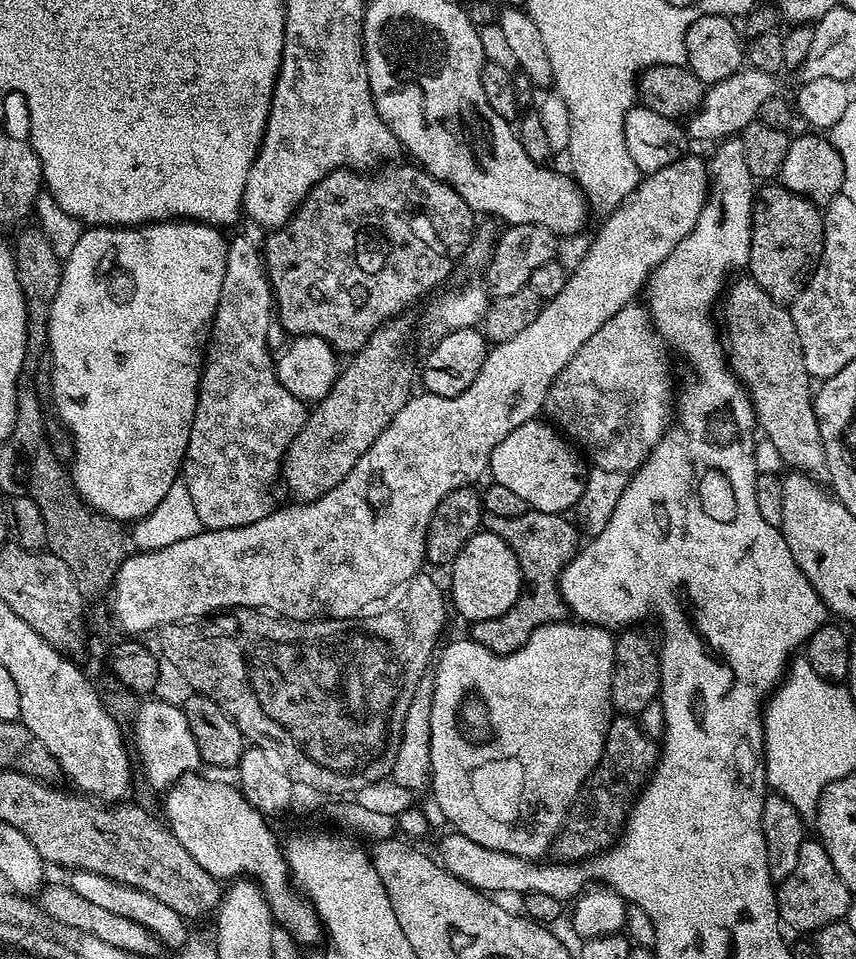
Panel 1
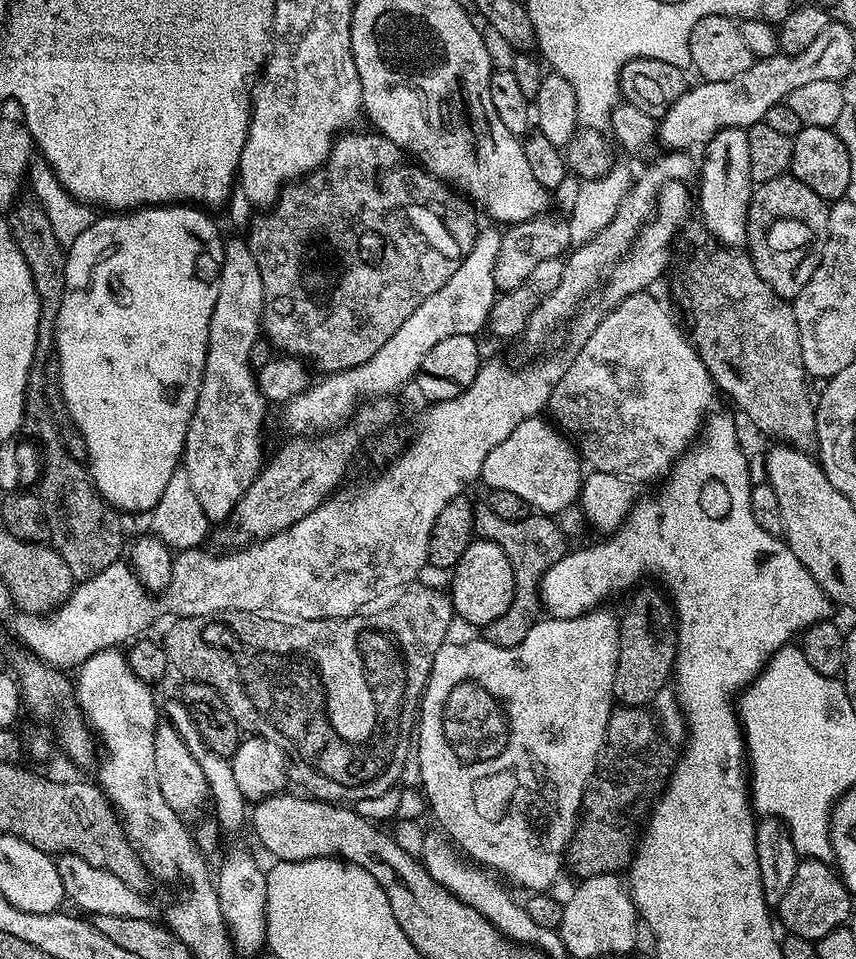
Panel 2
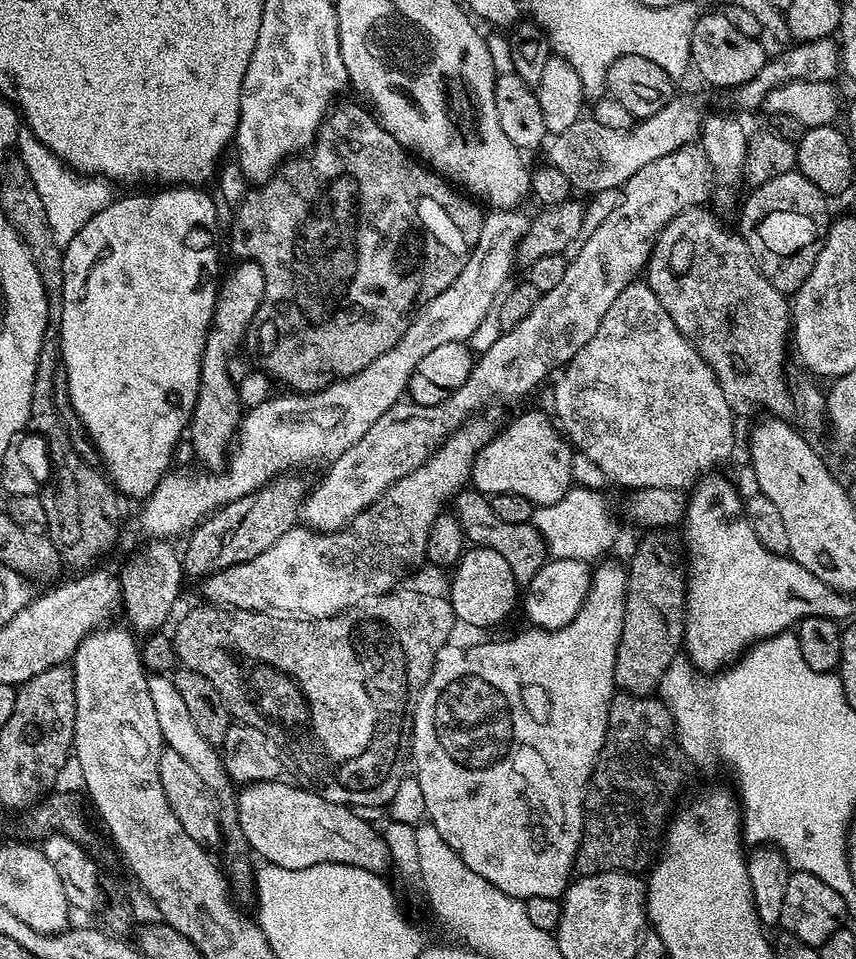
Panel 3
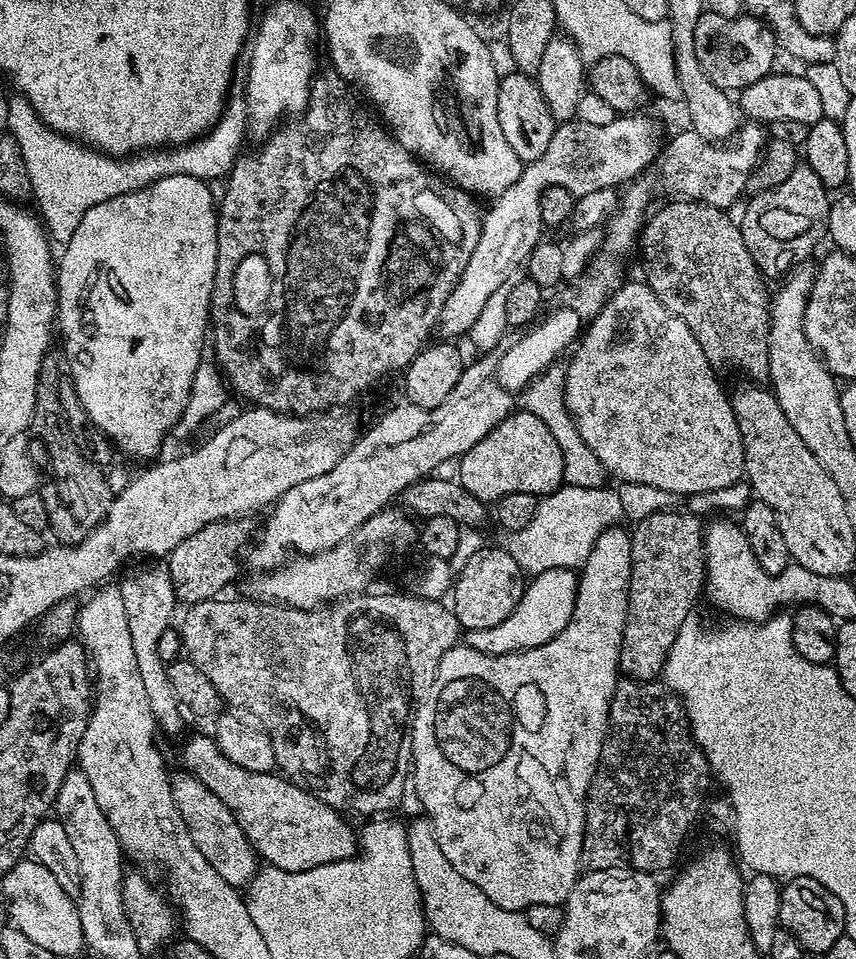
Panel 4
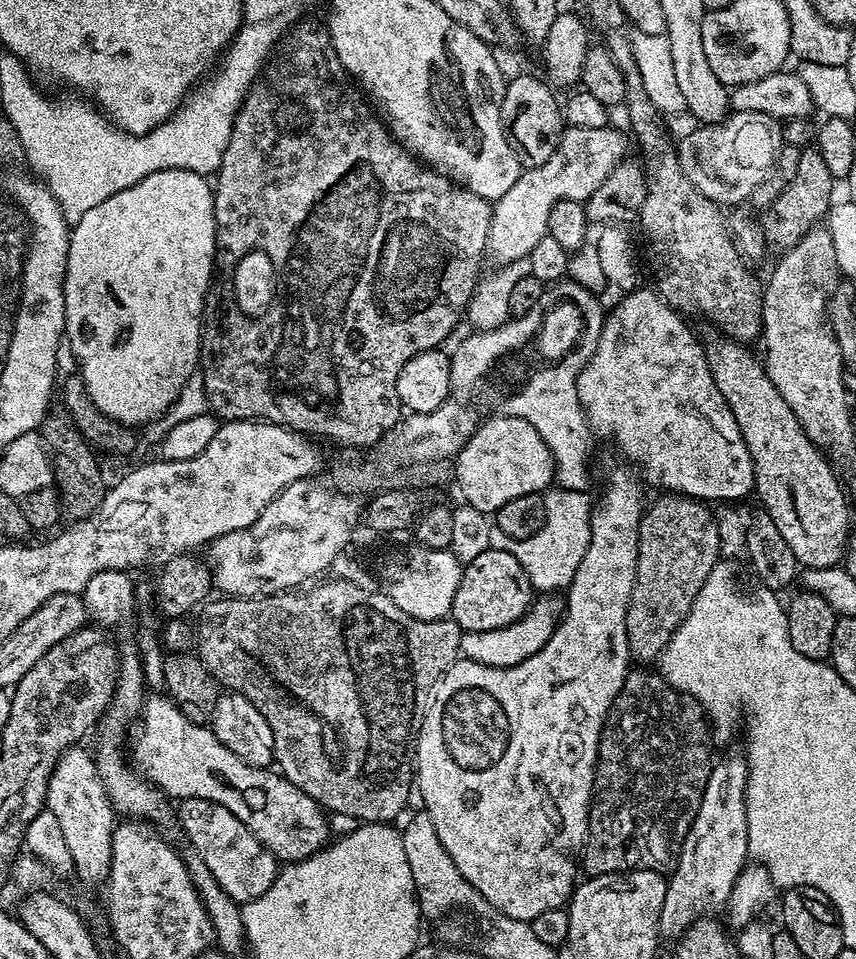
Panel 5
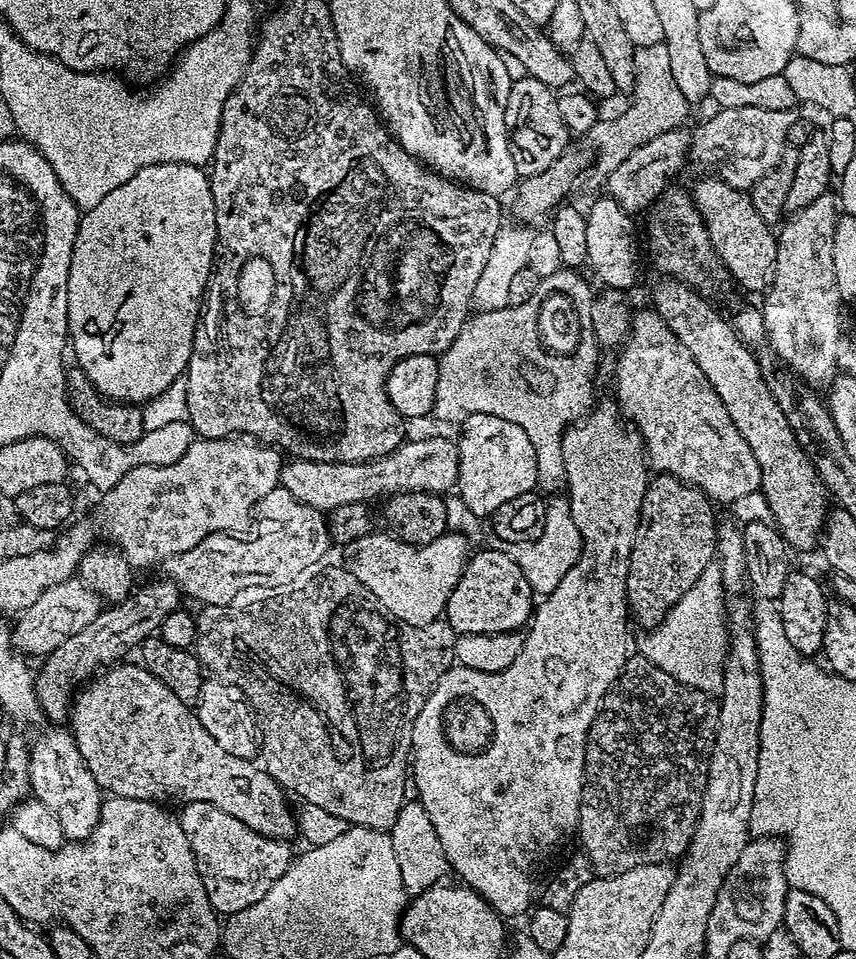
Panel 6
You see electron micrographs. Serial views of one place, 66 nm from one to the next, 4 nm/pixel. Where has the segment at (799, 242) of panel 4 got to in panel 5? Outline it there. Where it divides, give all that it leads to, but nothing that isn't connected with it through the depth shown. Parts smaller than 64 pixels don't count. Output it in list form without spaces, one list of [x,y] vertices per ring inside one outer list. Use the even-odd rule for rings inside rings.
[[[809,146],[800,153],[798,158],[798,174],[778,194],[778,198],[768,208],[763,209],[758,223],[761,232],[764,233],[764,239],[769,245],[772,244],[779,250],[793,248],[805,232],[811,228],[817,227],[827,217],[828,209],[833,203],[832,187],[834,181],[830,170],[826,167],[826,161],[822,159],[822,154],[815,146]]]

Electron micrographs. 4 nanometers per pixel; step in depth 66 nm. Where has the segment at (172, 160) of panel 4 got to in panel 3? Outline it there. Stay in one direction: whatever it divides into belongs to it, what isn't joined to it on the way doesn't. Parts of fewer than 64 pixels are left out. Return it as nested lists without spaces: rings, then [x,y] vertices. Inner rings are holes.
[[[27,130],[17,131],[14,148],[19,160],[29,171],[30,181],[34,182],[34,187],[42,198],[50,232],[60,249],[74,242],[74,234],[78,234],[78,230],[82,230],[82,226],[86,226],[86,222],[90,222],[90,218],[94,218],[98,210],[106,210],[106,206],[112,204],[113,185],[109,181],[100,176],[85,176],[63,164],[34,133]]]

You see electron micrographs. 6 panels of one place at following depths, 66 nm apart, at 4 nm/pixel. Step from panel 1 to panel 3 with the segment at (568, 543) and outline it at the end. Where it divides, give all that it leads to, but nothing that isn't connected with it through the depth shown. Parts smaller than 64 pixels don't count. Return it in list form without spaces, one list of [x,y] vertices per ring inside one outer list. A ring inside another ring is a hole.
[[[471,486],[461,488],[451,501],[450,508],[456,521],[462,526],[465,541],[477,548],[498,550],[498,554],[502,554],[502,558],[506,558],[510,570],[514,570],[517,585],[528,585],[534,578],[534,574],[538,574],[540,567],[549,559],[548,545],[532,522],[527,524],[502,522],[502,518],[498,518],[498,514],[494,514],[491,499],[478,489]]]

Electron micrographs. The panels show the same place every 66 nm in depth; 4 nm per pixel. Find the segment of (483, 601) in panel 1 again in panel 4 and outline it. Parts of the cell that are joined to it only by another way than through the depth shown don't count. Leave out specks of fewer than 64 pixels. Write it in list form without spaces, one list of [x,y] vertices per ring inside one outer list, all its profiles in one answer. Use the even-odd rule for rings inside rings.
[[[497,546],[480,548],[468,556],[468,561],[455,573],[450,589],[450,607],[461,629],[498,626],[518,606],[524,593],[526,573],[510,554]]]

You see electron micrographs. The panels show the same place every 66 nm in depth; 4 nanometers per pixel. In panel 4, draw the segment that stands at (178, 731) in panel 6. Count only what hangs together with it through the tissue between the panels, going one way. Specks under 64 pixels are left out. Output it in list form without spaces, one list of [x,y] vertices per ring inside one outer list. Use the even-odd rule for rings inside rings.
[[[199,734],[191,737],[193,740],[184,748],[184,764],[191,775],[197,776],[208,789],[234,814],[238,826],[246,834],[257,857],[265,865],[281,868],[287,872],[305,872],[314,870],[314,866],[322,866],[339,860],[349,860],[358,852],[358,832],[347,824],[345,817],[328,804],[323,804],[316,795],[300,788],[291,780],[272,772],[255,772],[242,770],[242,766],[234,766],[226,754],[217,746],[215,739]]]

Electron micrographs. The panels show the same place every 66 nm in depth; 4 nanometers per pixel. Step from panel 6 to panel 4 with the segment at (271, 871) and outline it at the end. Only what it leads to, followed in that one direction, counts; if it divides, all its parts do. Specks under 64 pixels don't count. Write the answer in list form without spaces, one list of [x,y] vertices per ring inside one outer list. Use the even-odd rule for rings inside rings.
[[[183,775],[172,780],[174,806],[178,806],[178,814],[182,814],[182,822],[186,822],[186,830],[190,838],[194,838],[194,846],[202,850],[206,862],[210,862],[210,866],[214,866],[214,870],[218,870],[218,874],[222,874],[222,878],[226,878],[230,886],[243,889],[256,877],[256,851],[238,826],[232,811],[222,802],[222,798],[211,792],[197,776]]]

